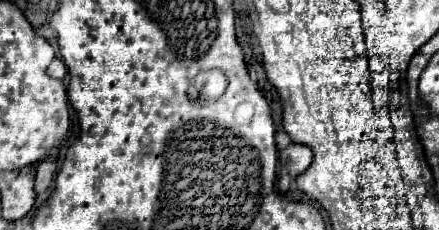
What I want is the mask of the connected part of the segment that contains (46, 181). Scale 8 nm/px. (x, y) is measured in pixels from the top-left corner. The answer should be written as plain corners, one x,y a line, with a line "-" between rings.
44,160
44,162
38,166
36,182
34,182
34,190
36,190
36,194
42,194
42,192
50,186
52,176
54,176
54,170
56,170
56,164
54,164
54,162
48,162
48,160

